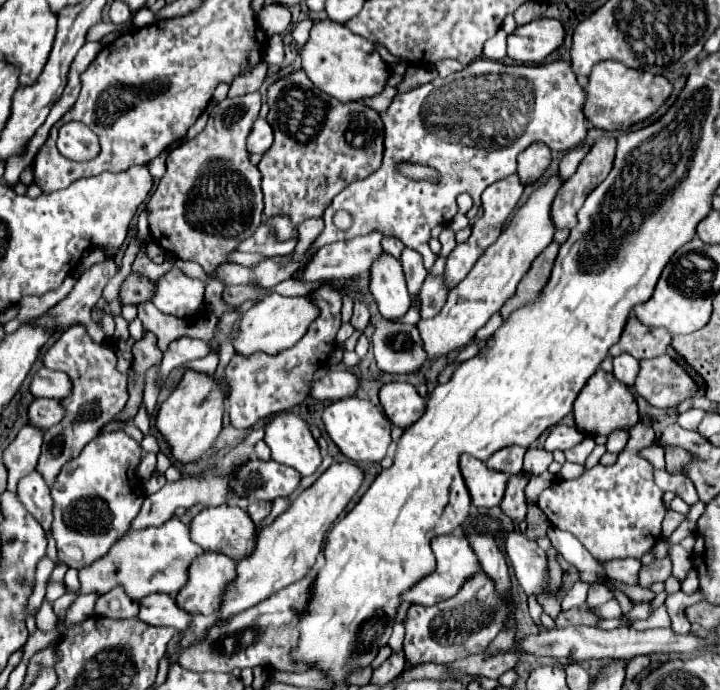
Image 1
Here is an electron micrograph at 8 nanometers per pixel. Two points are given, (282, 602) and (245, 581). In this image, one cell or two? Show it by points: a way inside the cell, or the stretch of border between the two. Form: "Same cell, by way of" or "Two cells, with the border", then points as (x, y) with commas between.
Two cells, with the border (229, 618), (257, 606), (260, 602), (271, 598), (280, 590), (286, 588), (286, 586), (302, 580), (309, 573)

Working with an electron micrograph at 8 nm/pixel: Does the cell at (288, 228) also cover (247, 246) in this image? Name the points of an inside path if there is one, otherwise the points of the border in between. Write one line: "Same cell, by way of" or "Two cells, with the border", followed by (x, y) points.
Two cells, with the border (264, 222), (275, 228), (275, 231), (277, 232), (277, 239), (290, 239), (295, 238), (296, 236)

